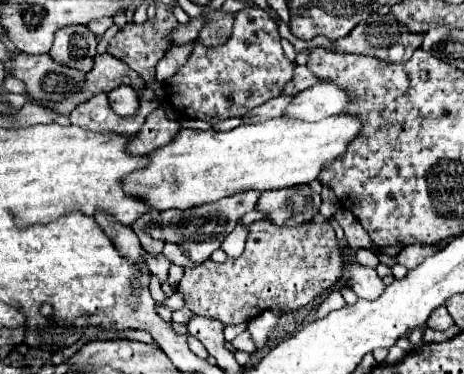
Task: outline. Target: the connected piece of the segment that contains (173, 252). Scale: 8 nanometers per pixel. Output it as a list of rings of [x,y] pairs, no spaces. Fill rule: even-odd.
[[[164,241],[164,255],[165,257],[172,263],[172,265],[178,265],[183,267],[194,267],[195,263],[191,262],[191,260],[181,253],[179,246],[173,243],[169,243]]]

